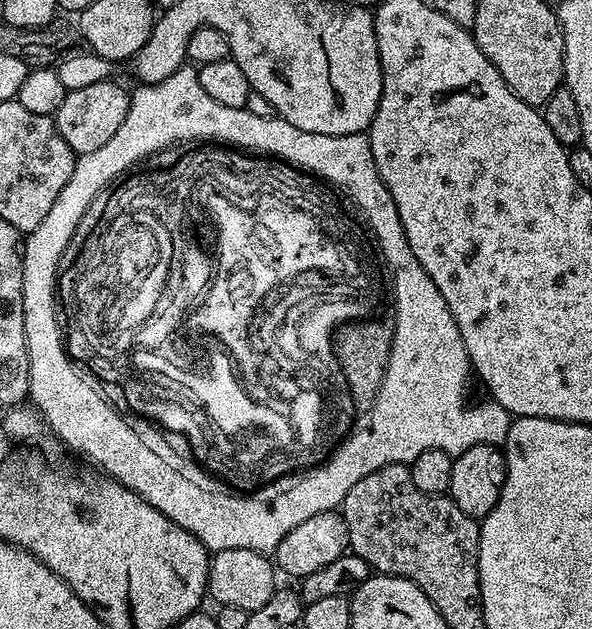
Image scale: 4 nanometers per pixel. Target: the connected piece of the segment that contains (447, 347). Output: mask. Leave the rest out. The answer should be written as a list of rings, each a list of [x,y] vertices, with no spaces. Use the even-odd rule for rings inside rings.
[[[185,64],[158,84],[139,85],[136,88],[138,90],[131,93],[130,108],[126,112],[126,120],[122,120],[121,127],[114,132],[114,136],[110,136],[110,140],[106,140],[106,144],[102,144],[102,148],[77,157],[74,172],[70,180],[66,180],[66,188],[58,192],[58,200],[54,200],[50,212],[46,212],[42,224],[38,224],[38,228],[34,228],[23,239],[22,312],[28,349],[28,398],[31,405],[42,415],[51,433],[53,430],[70,449],[77,450],[94,465],[101,466],[104,469],[101,471],[107,477],[113,478],[115,482],[121,482],[123,486],[142,496],[142,500],[158,508],[162,516],[186,528],[186,532],[193,534],[200,543],[208,547],[209,551],[250,548],[261,552],[275,552],[282,536],[286,536],[290,528],[298,528],[302,520],[310,520],[310,516],[318,516],[318,512],[336,510],[343,503],[346,492],[350,492],[350,488],[354,488],[354,484],[358,484],[362,476],[370,476],[370,472],[378,472],[378,468],[390,464],[411,464],[427,450],[441,450],[455,456],[478,444],[503,447],[514,418],[506,408],[491,400],[474,403],[472,410],[468,407],[470,363],[466,344],[462,344],[462,332],[458,332],[458,324],[454,324],[454,316],[450,316],[450,308],[446,300],[442,300],[442,292],[434,288],[434,280],[426,276],[426,268],[422,268],[422,264],[418,264],[418,256],[410,252],[410,240],[406,240],[402,220],[398,220],[398,208],[394,208],[394,196],[390,196],[374,164],[367,133],[326,136],[318,132],[302,132],[302,128],[294,128],[294,124],[279,116],[271,118],[254,116],[254,112],[250,112],[247,107],[229,108],[226,104],[217,103],[205,92],[202,84],[198,84],[196,71],[195,67]],[[192,135],[228,138],[235,142],[243,142],[244,145],[274,150],[276,153],[284,154],[282,157],[284,162],[295,161],[310,166],[313,170],[326,174],[333,181],[340,182],[345,189],[352,190],[352,194],[359,198],[356,207],[364,215],[367,226],[373,230],[377,244],[386,252],[385,260],[392,273],[396,327],[389,352],[388,367],[385,368],[376,399],[365,413],[369,414],[366,416],[364,414],[353,425],[348,437],[328,455],[325,461],[301,469],[299,472],[271,479],[255,492],[229,492],[200,485],[182,476],[182,472],[178,472],[175,466],[166,464],[166,460],[162,460],[158,452],[150,452],[150,448],[142,444],[136,427],[104,397],[94,385],[93,379],[86,376],[85,371],[69,358],[66,338],[62,333],[62,322],[58,317],[58,290],[52,286],[52,270],[55,269],[57,254],[64,249],[64,243],[68,241],[72,227],[76,224],[81,210],[88,205],[88,199],[96,193],[96,187],[103,186],[117,170],[127,166],[133,158],[145,154],[145,151],[154,150],[157,146],[172,142],[172,139],[192,137]]]

